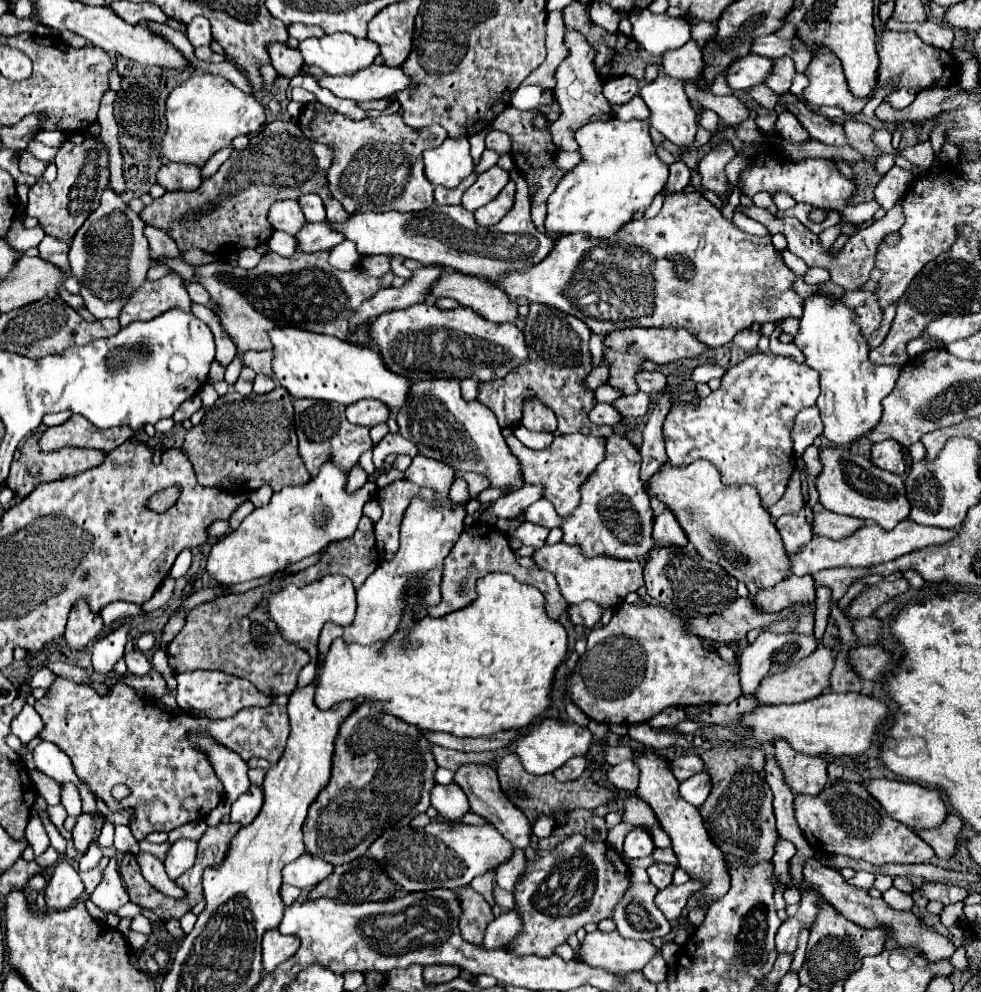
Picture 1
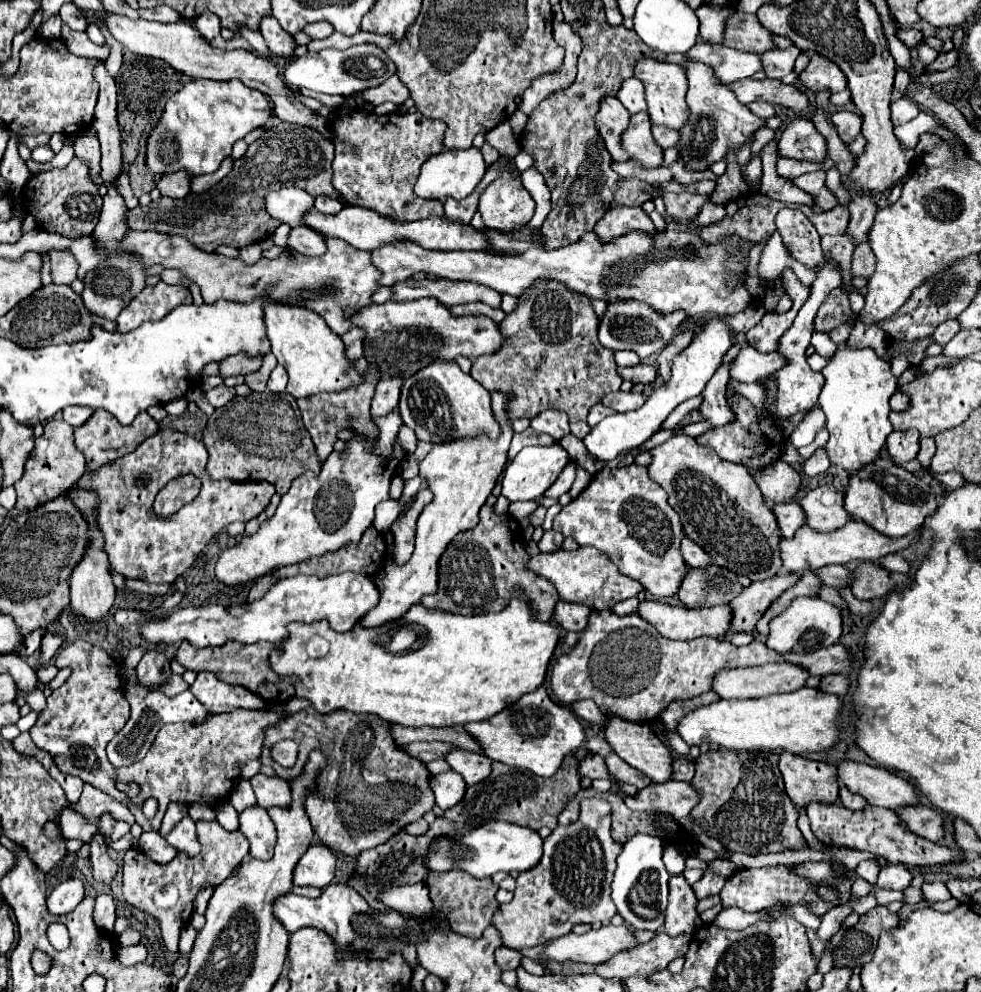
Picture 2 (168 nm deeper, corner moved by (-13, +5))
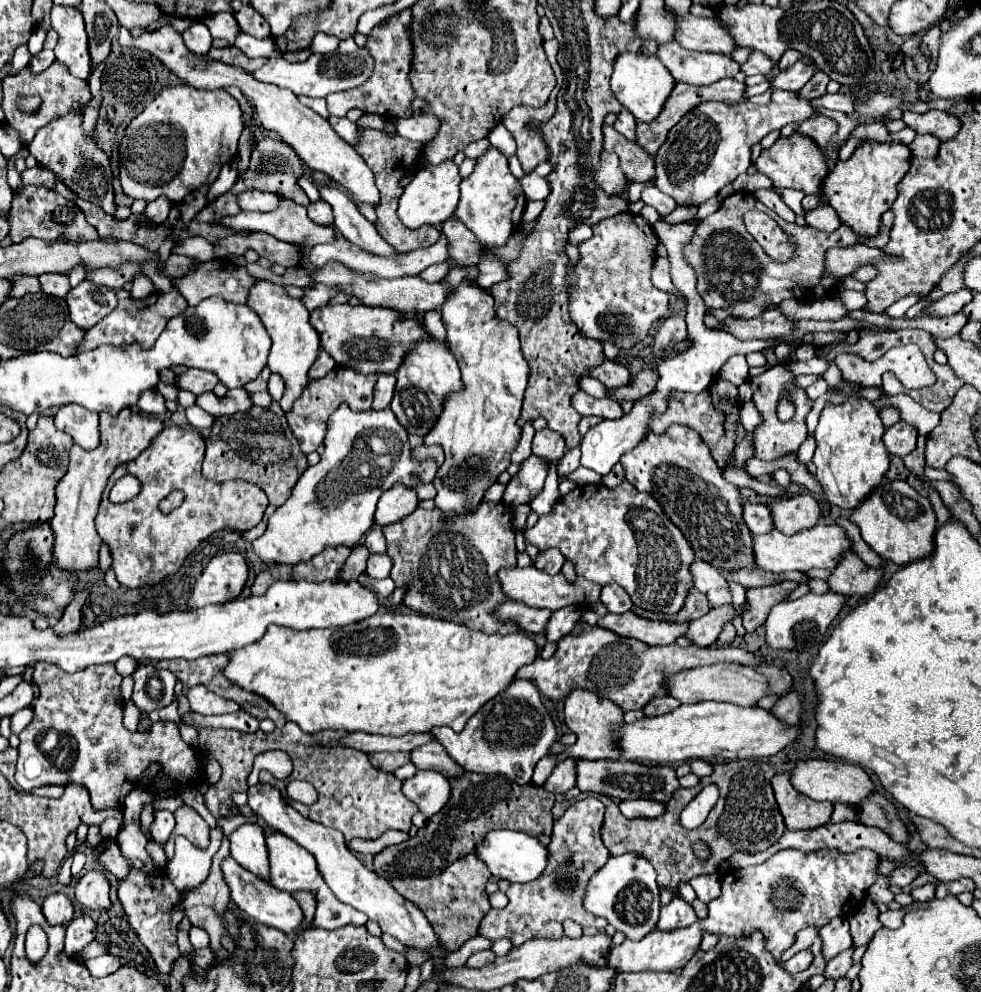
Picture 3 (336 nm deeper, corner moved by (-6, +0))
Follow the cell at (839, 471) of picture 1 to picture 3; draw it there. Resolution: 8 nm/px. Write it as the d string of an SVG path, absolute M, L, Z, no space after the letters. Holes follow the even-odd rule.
M892 482L878 486L868 500L864 500L850 516L862 530L862 540L884 560L906 566L932 554L932 536L936 532L936 514L928 498L916 492L906 482Z

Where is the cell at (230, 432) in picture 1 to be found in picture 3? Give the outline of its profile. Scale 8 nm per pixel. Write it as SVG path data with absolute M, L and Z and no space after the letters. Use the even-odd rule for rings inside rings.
M278 402L270 408L252 408L244 414L220 416L216 418L210 436L206 438L206 458L202 464L202 474L208 480L246 480L254 482L268 496L272 506L282 506L298 478L308 468L306 456L302 454L298 440L290 434L286 416Z

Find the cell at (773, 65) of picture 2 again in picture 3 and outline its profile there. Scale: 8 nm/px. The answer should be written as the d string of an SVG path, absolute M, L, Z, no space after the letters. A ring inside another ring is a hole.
M750 52L748 60L742 64L742 72L746 76L750 76L750 74L768 76L772 72L772 68L774 68L774 62L770 58L766 58L764 54L760 54L760 52Z

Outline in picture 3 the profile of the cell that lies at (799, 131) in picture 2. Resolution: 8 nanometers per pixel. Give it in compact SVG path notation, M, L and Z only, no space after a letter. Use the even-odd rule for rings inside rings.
M794 132L788 138L778 138L772 148L762 150L758 160L754 162L758 172L764 172L774 180L774 186L778 188L794 188L802 190L804 194L822 194L822 182L828 174L828 164L826 158L822 156L822 150L814 144L812 138L806 138L798 132Z

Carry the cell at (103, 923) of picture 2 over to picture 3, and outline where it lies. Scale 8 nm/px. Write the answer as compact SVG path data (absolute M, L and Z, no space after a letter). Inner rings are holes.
M78 916L74 918L66 928L66 956L76 956L86 944L90 944L96 938L96 922L90 916Z

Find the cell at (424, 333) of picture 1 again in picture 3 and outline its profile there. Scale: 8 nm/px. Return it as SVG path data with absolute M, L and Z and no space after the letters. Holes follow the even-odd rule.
M320 306L310 314L310 324L320 334L320 346L326 350L338 366L358 370L360 374L386 374L396 372L404 360L404 354L410 350L412 342L422 338L424 330L406 318L398 322L398 312L366 306Z

